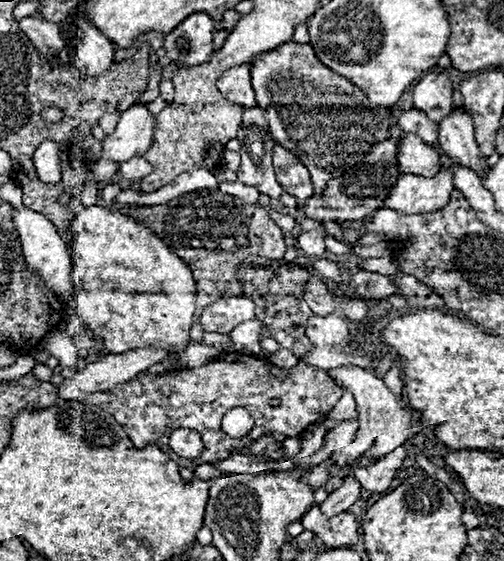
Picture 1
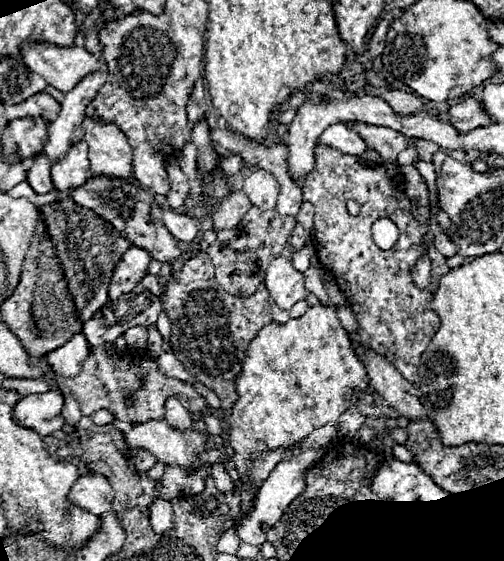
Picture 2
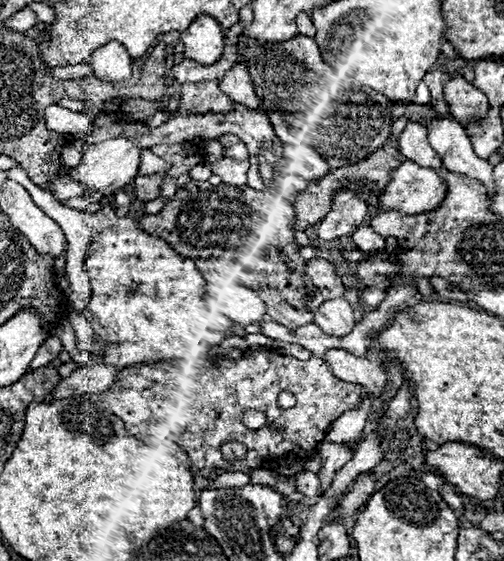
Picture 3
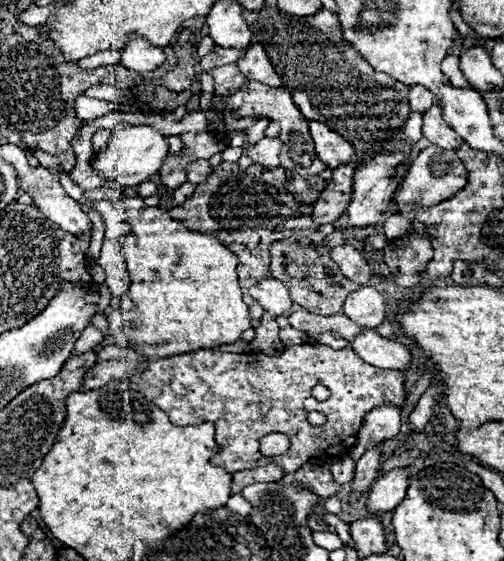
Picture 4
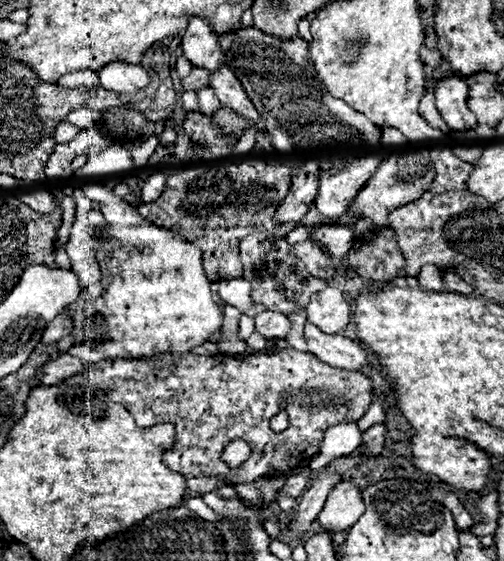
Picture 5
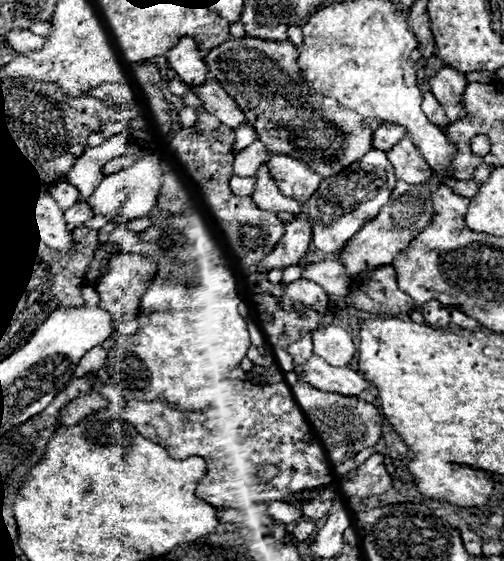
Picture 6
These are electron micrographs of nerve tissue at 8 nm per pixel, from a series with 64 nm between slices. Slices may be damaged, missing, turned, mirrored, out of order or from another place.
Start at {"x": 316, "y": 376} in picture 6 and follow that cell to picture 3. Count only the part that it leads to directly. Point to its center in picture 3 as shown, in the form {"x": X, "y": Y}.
{"x": 362, "y": 371}

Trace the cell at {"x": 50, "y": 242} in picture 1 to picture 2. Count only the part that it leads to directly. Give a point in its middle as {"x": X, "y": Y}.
{"x": 287, "y": 480}

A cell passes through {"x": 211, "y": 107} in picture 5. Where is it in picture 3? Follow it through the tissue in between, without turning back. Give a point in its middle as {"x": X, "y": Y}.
{"x": 198, "y": 99}

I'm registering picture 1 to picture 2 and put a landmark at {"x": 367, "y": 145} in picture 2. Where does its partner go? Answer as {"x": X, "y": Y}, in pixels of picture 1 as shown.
{"x": 326, "y": 439}

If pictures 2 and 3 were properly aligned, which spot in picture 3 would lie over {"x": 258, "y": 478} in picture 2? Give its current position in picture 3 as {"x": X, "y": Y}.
{"x": 63, "y": 221}

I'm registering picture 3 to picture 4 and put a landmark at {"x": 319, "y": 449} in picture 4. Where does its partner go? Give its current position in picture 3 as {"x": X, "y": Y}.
{"x": 281, "y": 459}

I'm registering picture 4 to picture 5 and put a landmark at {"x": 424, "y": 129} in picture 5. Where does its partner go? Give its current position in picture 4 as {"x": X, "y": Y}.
{"x": 447, "y": 87}

